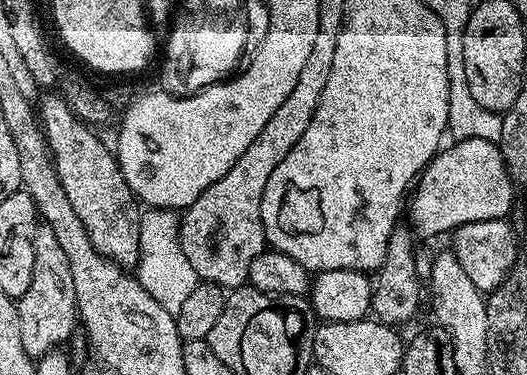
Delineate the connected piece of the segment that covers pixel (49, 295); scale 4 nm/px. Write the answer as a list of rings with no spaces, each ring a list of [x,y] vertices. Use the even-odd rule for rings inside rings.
[[[38,223],[35,230],[35,270],[31,273],[31,286],[27,294],[17,301],[19,328],[23,330],[23,348],[34,358],[45,356],[60,349],[61,343],[77,328],[77,299],[75,298],[75,281],[71,279],[71,266],[60,243],[55,238],[55,230],[47,223]]]

